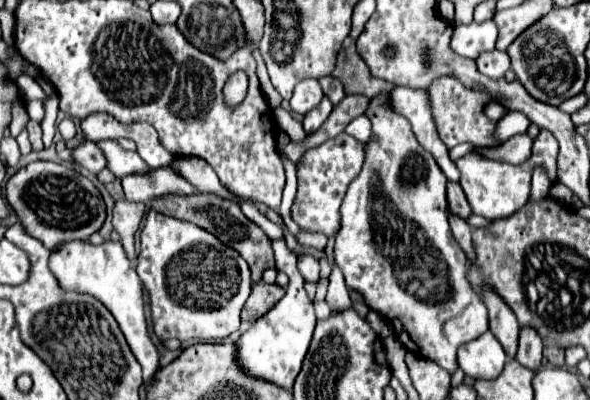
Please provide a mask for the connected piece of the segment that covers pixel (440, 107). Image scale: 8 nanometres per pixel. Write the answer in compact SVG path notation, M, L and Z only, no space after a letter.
M445 75L445 77L435 79L427 91L431 97L433 117L437 123L439 137L449 149L461 143L471 143L473 147L499 147L501 145L501 141L495 137L495 121L491 121L485 115L485 107L491 101L495 101L493 93L465 87L455 75Z

